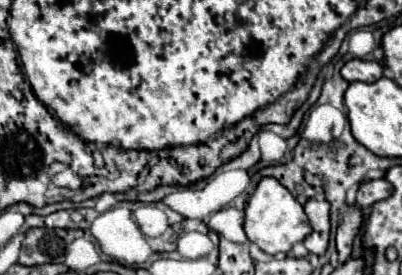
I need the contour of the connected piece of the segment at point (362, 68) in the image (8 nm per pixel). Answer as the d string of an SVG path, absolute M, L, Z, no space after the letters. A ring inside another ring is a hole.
M354 58L342 66L340 74L346 82L356 82L356 80L358 82L376 82L378 78L382 78L382 66L374 60Z

